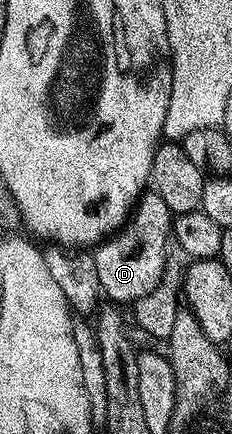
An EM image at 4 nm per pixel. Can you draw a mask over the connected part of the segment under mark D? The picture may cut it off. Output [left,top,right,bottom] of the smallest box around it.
[94,189,172,305]

